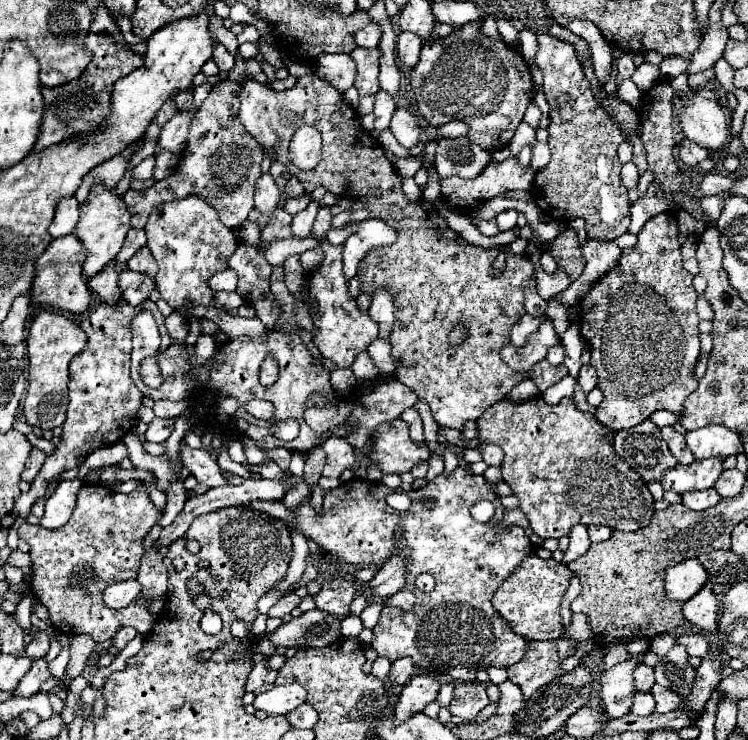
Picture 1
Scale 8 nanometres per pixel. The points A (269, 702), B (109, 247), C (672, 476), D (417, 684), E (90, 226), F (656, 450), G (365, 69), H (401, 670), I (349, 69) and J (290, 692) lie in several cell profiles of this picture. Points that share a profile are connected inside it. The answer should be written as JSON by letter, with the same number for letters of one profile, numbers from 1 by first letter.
{"A":1,"B":2,"C":3,"D":4,"E":2,"F":5,"G":6,"H":7,"I":8,"J":1}

